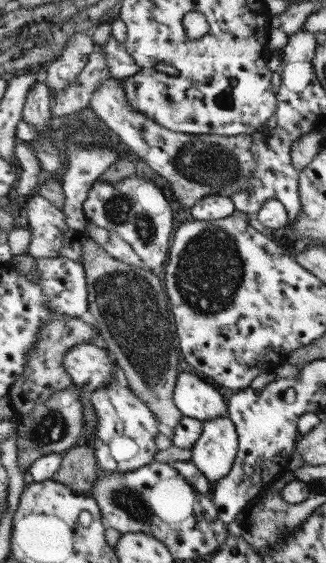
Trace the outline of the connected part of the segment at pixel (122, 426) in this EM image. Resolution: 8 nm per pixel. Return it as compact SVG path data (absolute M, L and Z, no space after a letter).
M117 367L113 381L93 392L89 392L89 401L95 406L99 425L93 447L98 458L98 468L105 471L130 473L155 460L157 454L157 434L164 429L147 403L135 395L129 387L124 371Z

